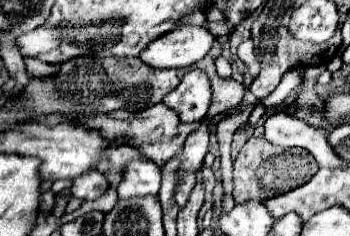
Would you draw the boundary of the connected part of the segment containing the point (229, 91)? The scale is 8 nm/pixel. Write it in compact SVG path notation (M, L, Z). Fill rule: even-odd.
M215 42L215 46L211 48L211 52L205 58L201 58L201 62L193 64L193 68L201 68L209 76L212 90L211 106L206 114L209 118L214 118L219 113L235 108L241 102L241 98L243 98L243 84L239 84L233 78L223 79L217 74L213 60L215 60L215 56L221 55L222 46L219 46Z

